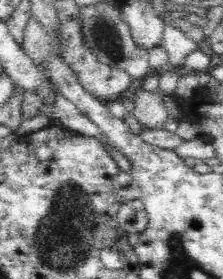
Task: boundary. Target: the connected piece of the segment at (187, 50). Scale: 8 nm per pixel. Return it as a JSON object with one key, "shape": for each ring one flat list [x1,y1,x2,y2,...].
{"shape":[[165,22,164,24,163,46,168,53,168,68,179,70,180,75,184,74,186,72,184,69,186,57,200,50,200,45,189,40,181,30,174,28,171,24]]}

